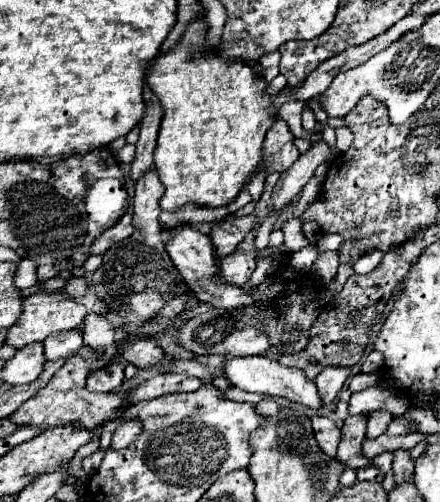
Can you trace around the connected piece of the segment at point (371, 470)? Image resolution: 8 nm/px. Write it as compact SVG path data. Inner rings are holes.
M372 462L364 468L358 468L356 476L357 480L368 480L368 482L382 482L384 480L384 474Z

